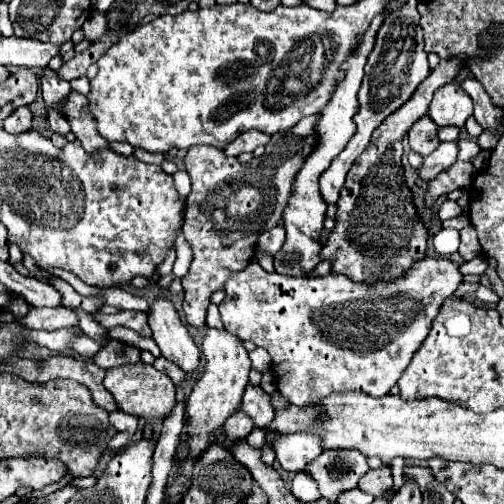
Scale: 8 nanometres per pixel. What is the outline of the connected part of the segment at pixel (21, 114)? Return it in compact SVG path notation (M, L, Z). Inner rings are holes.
M28 106L16 108L16 112L12 112L4 120L4 130L10 134L22 134L22 132L28 132L30 128L32 128L32 112Z

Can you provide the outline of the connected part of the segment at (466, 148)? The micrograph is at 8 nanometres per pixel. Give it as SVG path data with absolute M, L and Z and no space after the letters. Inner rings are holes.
M462 138L462 140L460 140L458 160L462 160L462 162L474 162L474 160L476 160L476 156L478 156L478 154L482 154L482 152L484 152L484 150L482 150L480 146L476 146L476 142Z

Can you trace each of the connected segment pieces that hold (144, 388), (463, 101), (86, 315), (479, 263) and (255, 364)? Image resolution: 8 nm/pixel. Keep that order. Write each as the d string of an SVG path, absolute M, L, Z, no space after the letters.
M144 362L108 370L104 378L104 386L112 392L122 412L144 420L144 424L150 426L160 426L176 406L176 386L172 384L172 380L162 372L158 372L154 366L148 366Z
M450 82L434 92L428 114L438 126L462 128L472 116L472 100L458 82Z
M74 310L76 312L76 316L78 316L78 328L88 336L88 338L92 338L94 342L98 342L100 346L108 346L108 344L114 344L114 342L120 342L120 340L114 340L114 338L110 338L108 336L108 328L104 328L96 318L94 318L94 314L90 314L90 312L86 312L86 310Z
M478 256L478 258L472 258L470 262L464 262L464 264L460 266L460 272L462 272L464 276L466 276L466 274L482 274L482 272L486 270L486 266L488 266L486 258Z
M256 348L254 352L250 352L250 360L252 360L252 368L258 372L266 372L270 368L270 356L268 352L264 352L264 348Z

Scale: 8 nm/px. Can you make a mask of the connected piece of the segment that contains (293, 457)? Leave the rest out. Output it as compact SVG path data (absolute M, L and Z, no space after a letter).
M294 432L294 434L280 434L280 438L274 442L276 460L286 472L300 472L306 464L310 464L316 456L324 452L322 440L316 434L306 432Z

